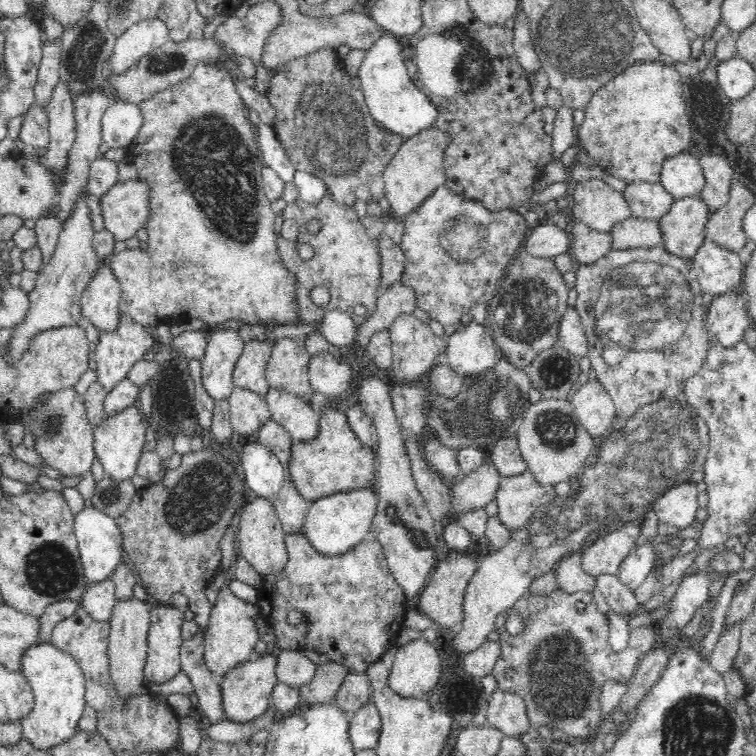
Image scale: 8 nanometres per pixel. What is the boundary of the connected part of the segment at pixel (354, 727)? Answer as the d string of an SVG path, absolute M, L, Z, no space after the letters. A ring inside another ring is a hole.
M370 700L349 715L348 734L353 748L375 748L380 732L380 715Z

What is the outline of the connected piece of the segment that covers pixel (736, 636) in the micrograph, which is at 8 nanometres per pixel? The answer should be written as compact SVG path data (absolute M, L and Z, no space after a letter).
M738 619L733 623L724 621L718 642L710 654L709 662L711 666L722 676L733 670L735 656L741 641L742 624L744 619Z

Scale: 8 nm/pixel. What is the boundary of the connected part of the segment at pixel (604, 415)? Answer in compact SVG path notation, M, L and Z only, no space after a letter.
M597 379L578 384L570 395L571 406L579 424L600 442L611 431L612 420L616 415L612 397Z

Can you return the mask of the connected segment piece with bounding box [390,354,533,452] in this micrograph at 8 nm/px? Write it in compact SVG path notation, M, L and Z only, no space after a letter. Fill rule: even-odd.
M502 354L501 357L496 358L494 366L486 372L482 372L480 376L472 380L464 375L461 379L463 384L454 397L446 397L446 395L432 389L428 384L414 386L394 381L391 385L390 397L392 397L394 412L402 430L417 435L419 438L436 439L442 446L447 446L456 452L462 447L484 448L500 439L514 437L518 427L522 424L525 410L531 405L528 390L533 386L526 369L520 369Z

